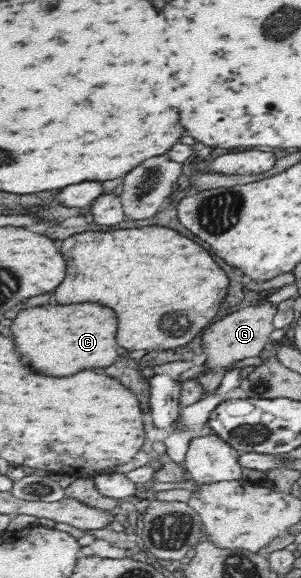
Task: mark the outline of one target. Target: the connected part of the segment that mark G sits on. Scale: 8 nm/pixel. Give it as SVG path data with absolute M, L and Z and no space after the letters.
M252 296L245 307L232 313L230 317L222 318L220 321L207 326L201 336L201 347L206 359L203 363L204 369L196 377L196 382L202 386L202 400L212 396L221 389L224 375L231 370L238 361L248 357L258 357L264 348L269 347L268 337L276 328L273 325L277 309L270 305L261 296Z

